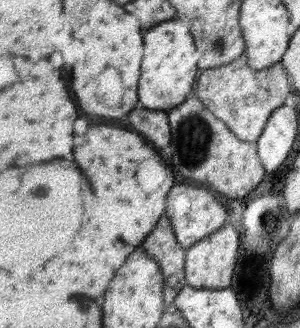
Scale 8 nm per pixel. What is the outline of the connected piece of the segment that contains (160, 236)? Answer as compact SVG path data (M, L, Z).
M163 214L145 236L142 250L159 265L163 277L163 304L172 304L180 288L186 285L183 266L185 252L175 240L171 223Z

